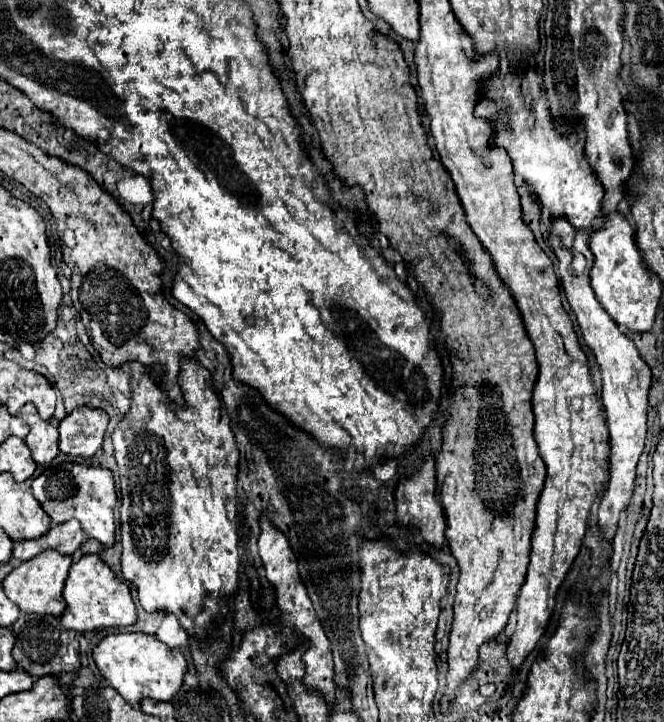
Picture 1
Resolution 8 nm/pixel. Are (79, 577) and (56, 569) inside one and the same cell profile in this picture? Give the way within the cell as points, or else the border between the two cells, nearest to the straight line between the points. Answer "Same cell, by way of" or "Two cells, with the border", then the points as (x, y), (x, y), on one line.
Two cells, with the border (61, 617), (67, 606), (66, 600), (64, 600), (63, 597), (63, 589), (65, 586), (66, 578), (69, 576), (70, 566), (73, 564)

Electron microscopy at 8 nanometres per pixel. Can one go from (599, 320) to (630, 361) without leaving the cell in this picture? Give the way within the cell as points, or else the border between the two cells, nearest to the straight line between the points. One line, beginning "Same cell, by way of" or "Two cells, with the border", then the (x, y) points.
Same cell, by way of (612, 340)

